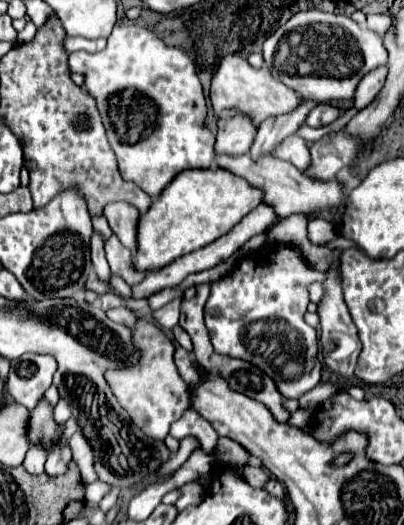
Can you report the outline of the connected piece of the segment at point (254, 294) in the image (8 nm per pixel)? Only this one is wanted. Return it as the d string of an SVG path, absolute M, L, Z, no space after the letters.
M271 245L271 249L247 255L233 273L211 283L205 325L215 351L257 365L275 381L283 397L299 399L321 381L317 331L305 323L305 311L309 285L325 279L327 271L313 269L293 245Z

